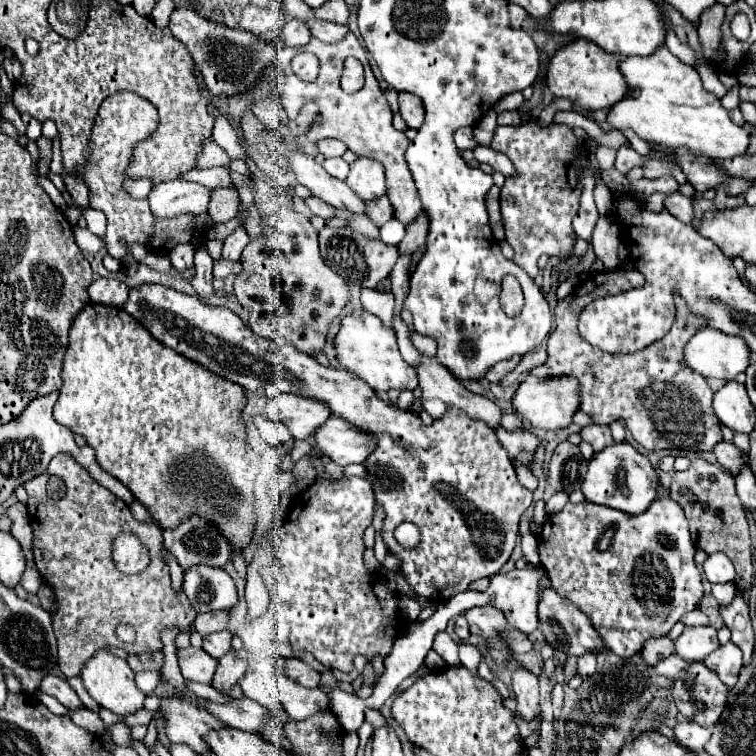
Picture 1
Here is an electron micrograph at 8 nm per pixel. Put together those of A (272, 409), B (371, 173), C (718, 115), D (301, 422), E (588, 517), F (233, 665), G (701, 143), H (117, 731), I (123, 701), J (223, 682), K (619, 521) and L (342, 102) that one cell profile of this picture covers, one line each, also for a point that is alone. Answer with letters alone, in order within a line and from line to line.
A D
B
C G
E K
F J
H
I
L

